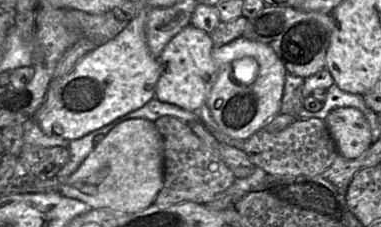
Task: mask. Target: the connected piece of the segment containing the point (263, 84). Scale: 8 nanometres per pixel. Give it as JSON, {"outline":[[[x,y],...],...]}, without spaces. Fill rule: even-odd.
{"outline":[[[242,36],[226,45],[214,47],[212,59],[217,68],[217,79],[206,104],[221,132],[234,139],[246,141],[261,130],[269,119],[279,114],[287,70],[270,46]],[[246,56],[257,61],[258,72],[254,81],[242,84],[234,77],[234,63]]]}

